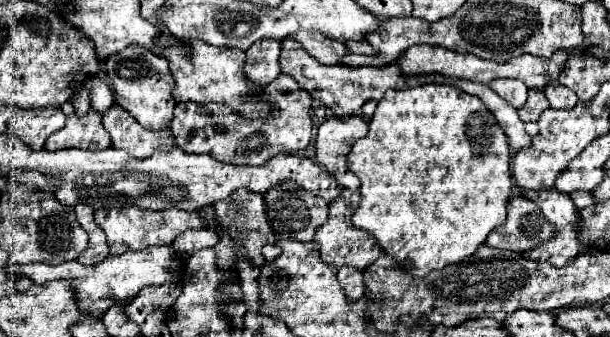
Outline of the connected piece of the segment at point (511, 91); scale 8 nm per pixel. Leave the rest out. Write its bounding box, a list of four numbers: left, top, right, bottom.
[493,80,527,108]

